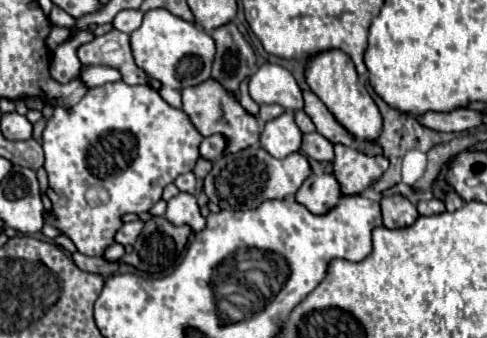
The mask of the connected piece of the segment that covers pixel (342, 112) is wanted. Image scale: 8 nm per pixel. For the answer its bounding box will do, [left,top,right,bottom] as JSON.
[306,50,382,142]

